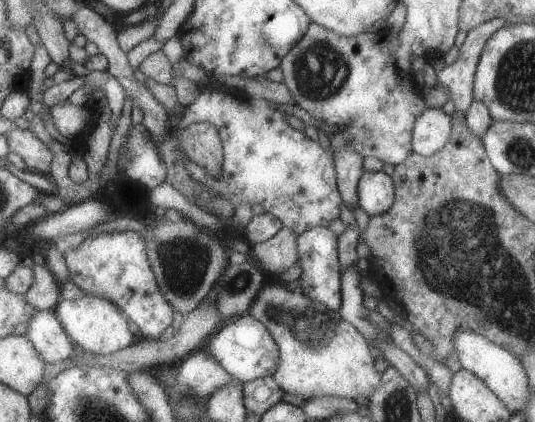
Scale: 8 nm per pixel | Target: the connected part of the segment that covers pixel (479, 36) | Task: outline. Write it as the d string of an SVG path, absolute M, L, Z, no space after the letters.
M494 19L473 28L469 33L467 33L467 39L463 46L461 46L461 53L459 54L459 58L457 58L457 62L452 66L441 63L437 64L437 81L441 85L449 88L448 90L451 94L451 99L454 101L456 111L466 113L470 108L470 105L474 102L474 79L482 51L484 50L484 45L497 30L505 28L507 24L511 25L513 23L506 23L503 19Z

